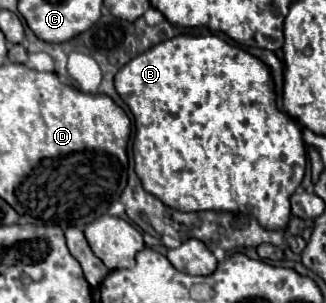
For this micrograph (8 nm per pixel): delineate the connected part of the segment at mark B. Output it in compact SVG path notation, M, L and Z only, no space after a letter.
M179 34L171 40L165 40L143 54L135 56L129 60L117 74L115 74L115 90L123 98L123 102L129 106L131 114L135 116L135 140L133 140L133 158L135 158L135 172L137 178L141 180L143 188L159 198L165 206L173 210L183 210L183 212L199 212L199 210L215 210L215 212L243 212L251 214L257 218L257 222L265 230L285 230L291 218L291 208L289 208L289 198L295 192L295 188L301 184L303 174L305 174L305 144L301 138L301 128L299 124L283 114L277 104L275 104L275 92L273 92L273 82L269 68L251 56L249 52L231 46L229 42L221 40L215 34L209 36L187 36Z

